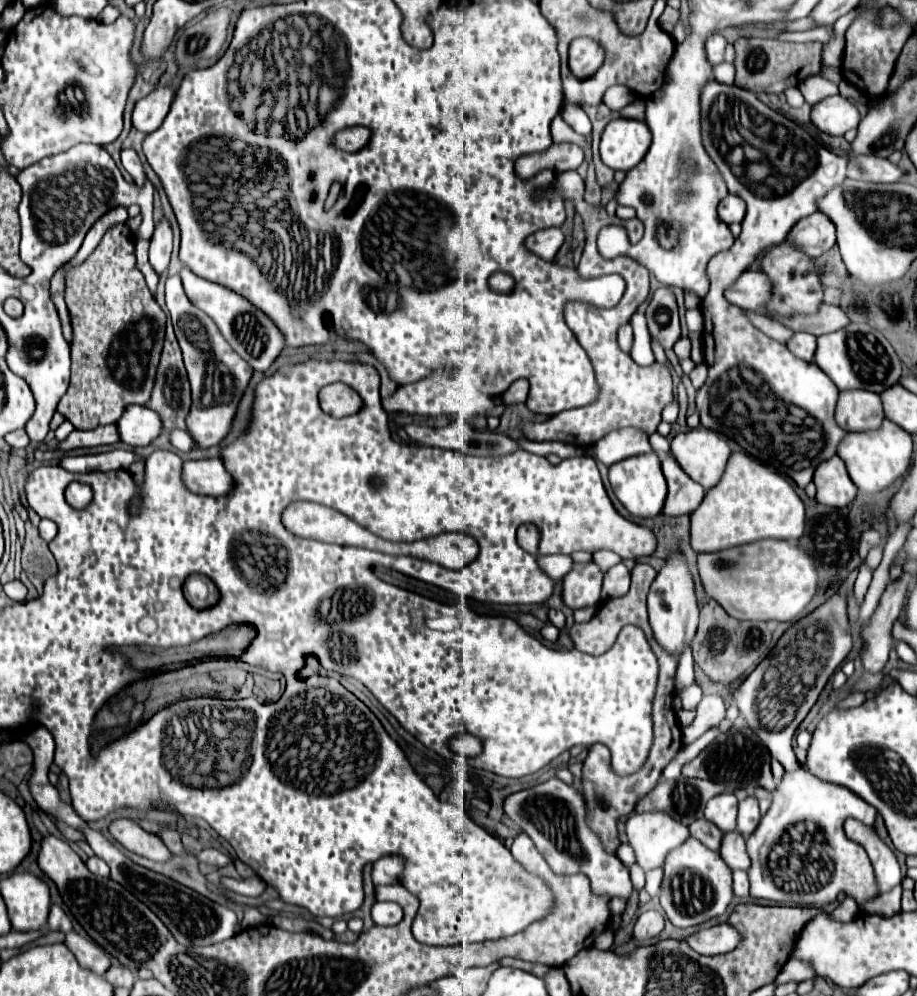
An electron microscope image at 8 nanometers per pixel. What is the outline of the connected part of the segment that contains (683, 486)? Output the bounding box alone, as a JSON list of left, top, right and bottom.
[662,455,704,517]

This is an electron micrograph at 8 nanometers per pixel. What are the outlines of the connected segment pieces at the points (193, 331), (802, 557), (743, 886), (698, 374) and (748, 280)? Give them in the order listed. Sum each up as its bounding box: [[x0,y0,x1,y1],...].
[[166,275,252,449],[698,539,818,621],[734,871,748,897],[690,363,706,391],[726,271,772,315]]

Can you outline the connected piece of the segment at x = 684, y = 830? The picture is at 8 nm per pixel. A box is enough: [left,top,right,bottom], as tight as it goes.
[626,811,688,871]

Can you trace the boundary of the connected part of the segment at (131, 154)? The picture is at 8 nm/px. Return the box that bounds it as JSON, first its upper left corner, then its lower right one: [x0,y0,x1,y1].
[120,149,146,185]

